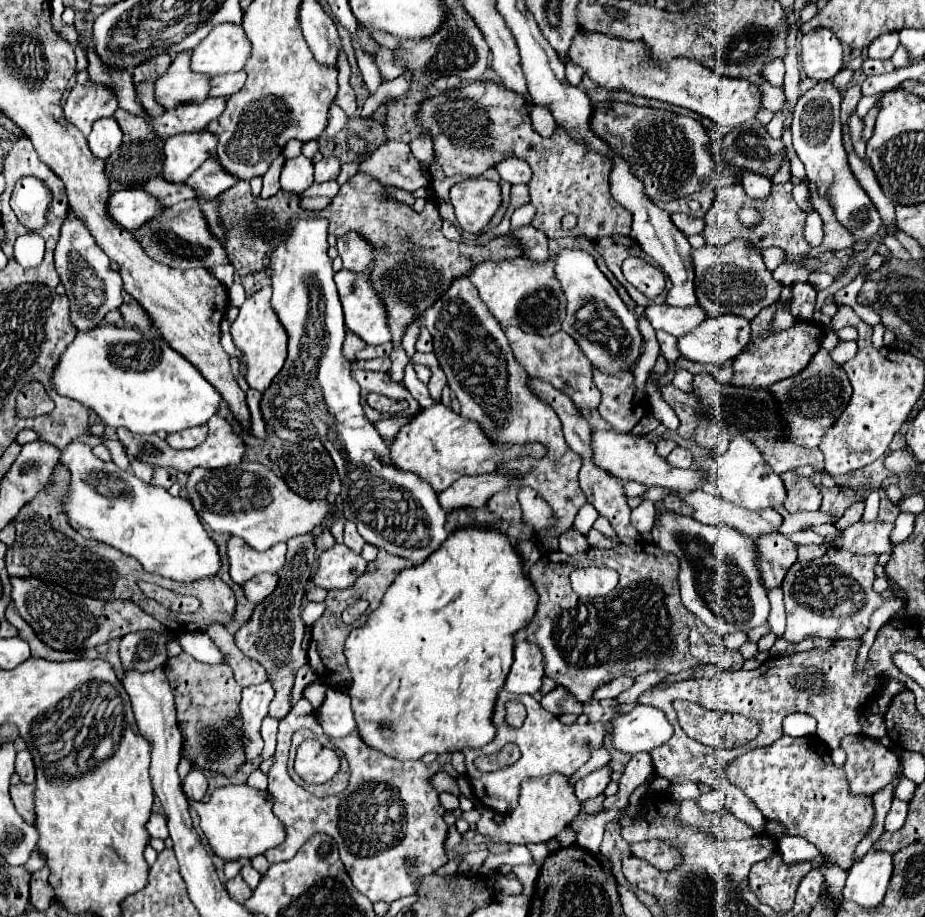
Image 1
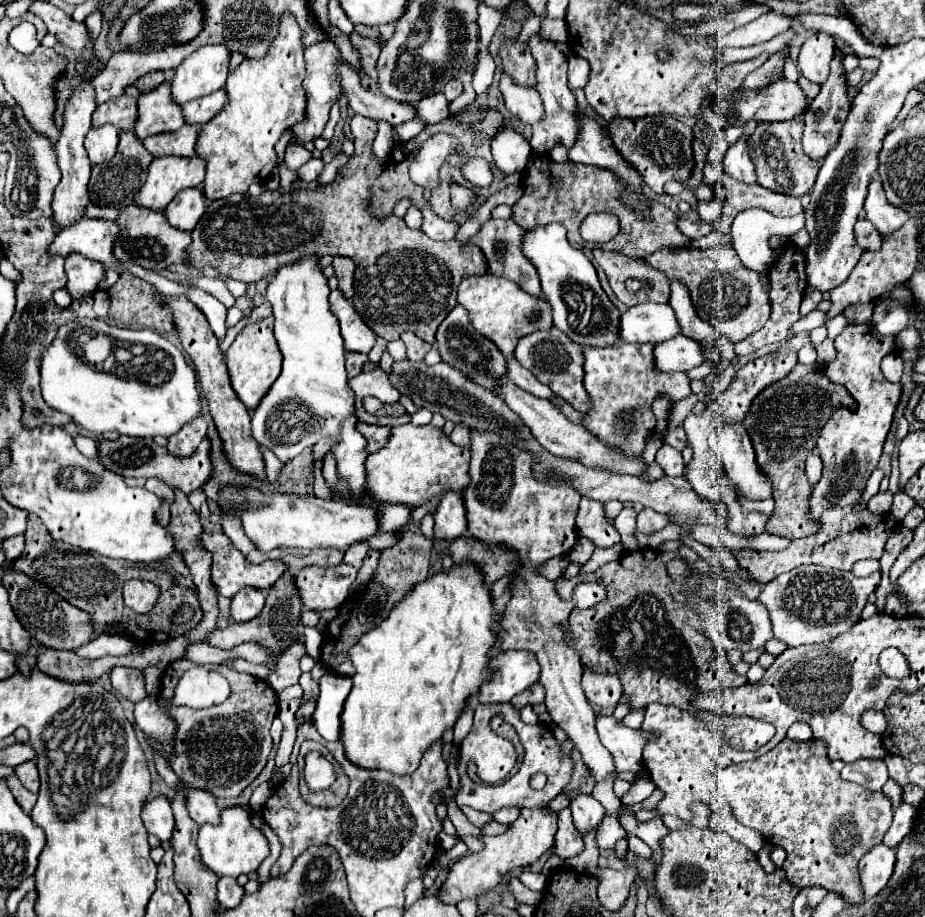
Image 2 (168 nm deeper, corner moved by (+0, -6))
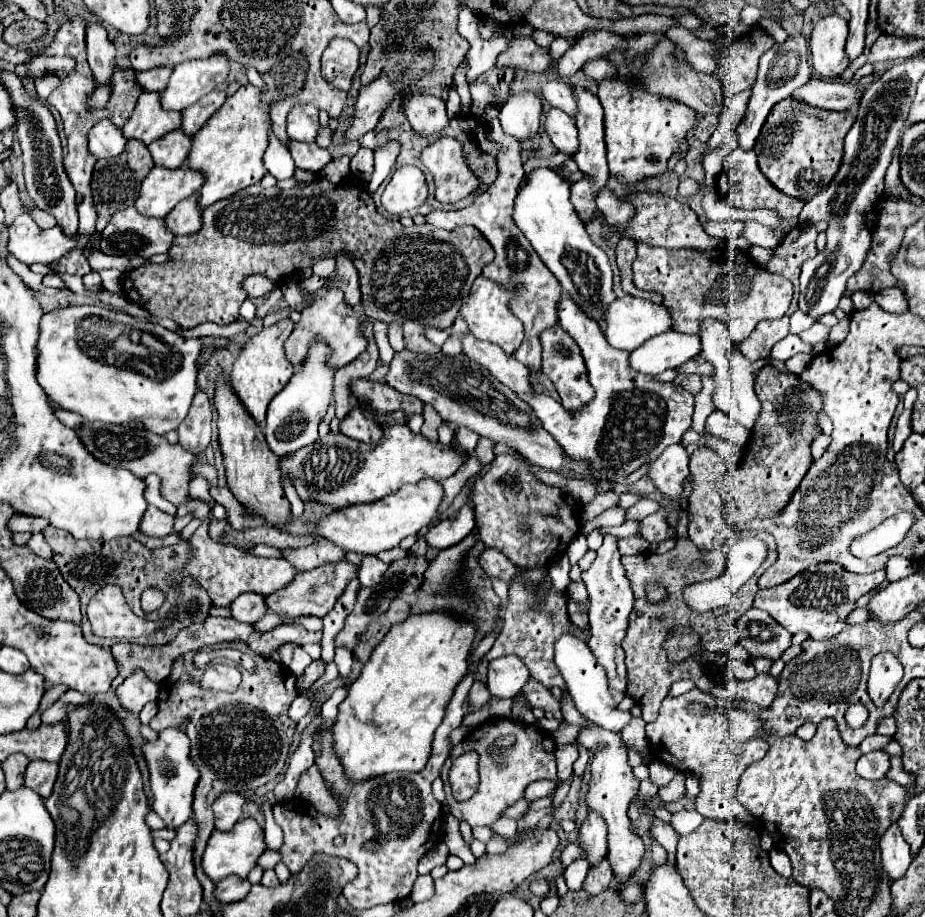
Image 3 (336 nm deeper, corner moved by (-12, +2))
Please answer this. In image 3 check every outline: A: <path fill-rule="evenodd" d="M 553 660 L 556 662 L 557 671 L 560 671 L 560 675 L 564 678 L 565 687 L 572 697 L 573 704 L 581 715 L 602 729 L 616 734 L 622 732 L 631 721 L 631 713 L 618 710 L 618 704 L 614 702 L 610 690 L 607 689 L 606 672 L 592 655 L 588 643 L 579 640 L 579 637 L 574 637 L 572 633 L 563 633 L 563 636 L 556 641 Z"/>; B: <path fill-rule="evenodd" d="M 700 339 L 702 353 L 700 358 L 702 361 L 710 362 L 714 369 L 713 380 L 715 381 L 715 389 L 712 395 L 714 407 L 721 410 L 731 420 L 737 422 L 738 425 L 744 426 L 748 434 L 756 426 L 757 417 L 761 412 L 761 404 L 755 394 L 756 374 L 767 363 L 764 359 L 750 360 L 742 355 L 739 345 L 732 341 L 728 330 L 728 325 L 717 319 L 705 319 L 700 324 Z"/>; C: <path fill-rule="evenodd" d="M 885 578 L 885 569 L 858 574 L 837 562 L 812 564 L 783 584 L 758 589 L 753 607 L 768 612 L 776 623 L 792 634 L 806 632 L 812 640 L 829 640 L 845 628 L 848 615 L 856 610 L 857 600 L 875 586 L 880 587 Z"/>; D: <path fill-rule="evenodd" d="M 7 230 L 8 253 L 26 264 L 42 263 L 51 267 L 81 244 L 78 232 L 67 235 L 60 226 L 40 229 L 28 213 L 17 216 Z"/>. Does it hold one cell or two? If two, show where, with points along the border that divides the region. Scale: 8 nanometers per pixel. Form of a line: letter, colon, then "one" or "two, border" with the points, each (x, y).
A: one
B: one
C: one
D: one

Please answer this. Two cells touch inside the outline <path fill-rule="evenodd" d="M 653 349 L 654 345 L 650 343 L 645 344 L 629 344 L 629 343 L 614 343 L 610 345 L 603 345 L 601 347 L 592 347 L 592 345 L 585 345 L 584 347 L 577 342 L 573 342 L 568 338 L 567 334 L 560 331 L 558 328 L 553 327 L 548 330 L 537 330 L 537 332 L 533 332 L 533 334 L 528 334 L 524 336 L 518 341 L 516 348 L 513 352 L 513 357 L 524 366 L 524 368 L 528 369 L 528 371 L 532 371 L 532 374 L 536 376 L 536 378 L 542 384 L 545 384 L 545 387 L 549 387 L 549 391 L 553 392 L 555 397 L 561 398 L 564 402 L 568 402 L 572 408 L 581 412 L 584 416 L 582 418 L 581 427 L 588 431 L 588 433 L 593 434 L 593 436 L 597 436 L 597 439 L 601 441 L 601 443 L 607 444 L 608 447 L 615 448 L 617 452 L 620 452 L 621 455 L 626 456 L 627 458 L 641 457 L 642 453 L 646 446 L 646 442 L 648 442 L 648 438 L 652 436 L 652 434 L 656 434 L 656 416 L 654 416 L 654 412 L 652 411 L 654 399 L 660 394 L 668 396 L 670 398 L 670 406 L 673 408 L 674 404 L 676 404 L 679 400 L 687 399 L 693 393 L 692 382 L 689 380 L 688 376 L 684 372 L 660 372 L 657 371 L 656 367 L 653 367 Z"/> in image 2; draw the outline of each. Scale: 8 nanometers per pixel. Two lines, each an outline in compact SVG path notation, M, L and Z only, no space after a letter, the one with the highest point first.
M553 327L548 330L537 330L533 334L528 334L518 341L513 352L513 357L528 369L555 397L568 402L572 408L581 412L582 415L590 409L588 393L586 393L583 383L584 378L584 358L581 355L583 346L573 342L567 334Z
M650 343L585 345L581 348L583 383L590 403L589 411L583 414L581 427L627 458L641 457L648 438L656 434L657 418L652 403L657 396L668 396L673 408L679 400L689 400L688 396L693 393L692 382L684 372L660 372L653 367L653 349L654 345Z

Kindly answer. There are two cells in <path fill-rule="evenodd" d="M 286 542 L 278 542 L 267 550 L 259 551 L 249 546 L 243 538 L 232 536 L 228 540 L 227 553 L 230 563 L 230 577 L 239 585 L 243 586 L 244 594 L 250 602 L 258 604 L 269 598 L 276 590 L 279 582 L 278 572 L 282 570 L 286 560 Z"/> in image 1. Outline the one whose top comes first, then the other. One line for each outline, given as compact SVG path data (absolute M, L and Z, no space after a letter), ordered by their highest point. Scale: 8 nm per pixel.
M232 536L228 540L227 553L230 577L239 585L262 573L278 573L286 560L286 542L278 542L267 550L259 551L249 546L243 538Z
M262 573L250 578L242 586L246 598L257 605L265 598L269 598L270 594L273 594L278 586L278 582L279 576L277 573Z

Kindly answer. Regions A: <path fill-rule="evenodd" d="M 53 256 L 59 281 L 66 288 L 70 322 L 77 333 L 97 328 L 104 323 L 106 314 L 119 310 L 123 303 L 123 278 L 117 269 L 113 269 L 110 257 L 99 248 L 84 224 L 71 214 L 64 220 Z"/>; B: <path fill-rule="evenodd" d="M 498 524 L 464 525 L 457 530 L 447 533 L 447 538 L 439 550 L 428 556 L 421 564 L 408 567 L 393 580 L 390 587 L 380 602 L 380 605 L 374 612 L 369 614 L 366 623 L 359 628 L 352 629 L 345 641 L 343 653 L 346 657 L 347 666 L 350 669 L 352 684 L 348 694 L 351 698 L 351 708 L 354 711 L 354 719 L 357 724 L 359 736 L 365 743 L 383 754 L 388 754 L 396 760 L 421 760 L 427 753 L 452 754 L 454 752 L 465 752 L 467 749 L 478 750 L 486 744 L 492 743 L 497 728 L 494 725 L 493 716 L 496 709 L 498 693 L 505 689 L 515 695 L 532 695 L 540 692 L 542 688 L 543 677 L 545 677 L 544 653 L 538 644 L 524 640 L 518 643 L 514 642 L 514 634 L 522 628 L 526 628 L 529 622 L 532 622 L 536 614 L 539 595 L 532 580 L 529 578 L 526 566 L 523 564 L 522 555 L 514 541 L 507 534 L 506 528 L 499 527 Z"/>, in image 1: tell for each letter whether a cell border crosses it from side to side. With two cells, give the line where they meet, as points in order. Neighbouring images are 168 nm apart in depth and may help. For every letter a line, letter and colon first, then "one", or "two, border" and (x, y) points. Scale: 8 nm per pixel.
A: one
B: two, border (515, 643), (513, 645), (513, 661), (506, 674), (503, 688)

